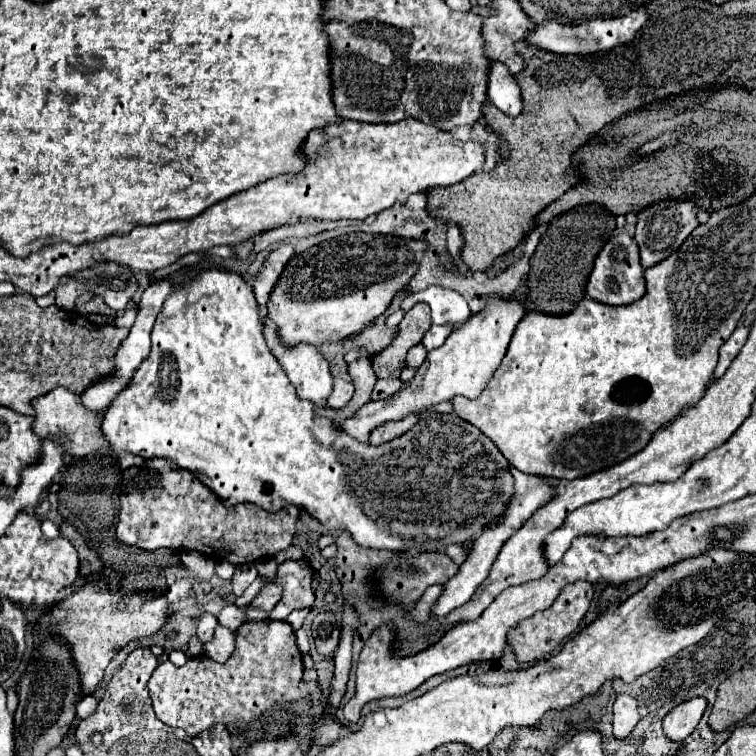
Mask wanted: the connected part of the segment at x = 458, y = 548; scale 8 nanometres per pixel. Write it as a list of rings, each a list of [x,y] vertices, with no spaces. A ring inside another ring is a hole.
[[[451,544],[445,548],[445,552],[454,562],[461,565],[467,558],[467,554],[461,545]]]

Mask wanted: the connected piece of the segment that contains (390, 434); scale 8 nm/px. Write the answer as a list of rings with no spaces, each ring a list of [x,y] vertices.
[[[412,414],[412,416],[404,418],[404,420],[398,420],[398,422],[386,422],[386,424],[378,426],[378,428],[372,432],[370,444],[372,444],[372,446],[386,444],[386,442],[390,442],[390,440],[406,434],[416,422],[418,422],[418,416],[416,416],[416,414]]]

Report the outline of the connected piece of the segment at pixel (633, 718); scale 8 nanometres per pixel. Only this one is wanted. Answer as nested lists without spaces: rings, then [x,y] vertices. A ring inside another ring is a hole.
[[[620,694],[614,702],[614,720],[612,720],[614,736],[618,740],[624,740],[626,736],[630,736],[638,720],[640,720],[640,714],[636,708],[636,700],[628,694]]]

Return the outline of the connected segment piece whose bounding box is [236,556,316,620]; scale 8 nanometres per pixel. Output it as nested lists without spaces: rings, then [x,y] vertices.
[[[302,556],[300,560],[284,560],[278,564],[276,578],[262,578],[258,576],[254,584],[240,596],[236,598],[238,606],[248,604],[254,600],[262,588],[266,586],[278,586],[282,590],[282,596],[278,604],[272,608],[270,618],[272,620],[286,620],[286,616],[292,610],[302,610],[302,608],[312,608],[314,606],[314,568],[312,568],[312,558]]]

